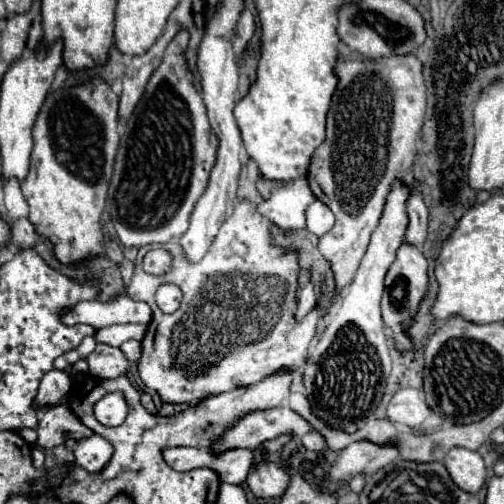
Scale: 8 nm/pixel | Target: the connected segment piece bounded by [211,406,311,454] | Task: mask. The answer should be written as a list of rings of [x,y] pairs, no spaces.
[[[289,406],[249,412],[243,420],[237,420],[227,432],[223,432],[219,440],[213,440],[211,452],[217,454],[233,448],[257,450],[261,444],[279,436],[303,436],[309,430],[309,424]]]

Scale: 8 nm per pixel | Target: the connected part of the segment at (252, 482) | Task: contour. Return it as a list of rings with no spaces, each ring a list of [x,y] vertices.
[[[263,462],[257,468],[251,468],[247,484],[257,498],[277,498],[289,486],[289,474],[285,468],[279,468],[271,462]]]

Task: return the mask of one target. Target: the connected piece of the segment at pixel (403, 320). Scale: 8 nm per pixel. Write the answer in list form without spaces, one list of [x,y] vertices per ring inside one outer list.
[[[403,242],[399,246],[399,250],[397,250],[395,262],[387,270],[385,292],[383,292],[383,300],[381,300],[383,322],[393,332],[393,340],[397,342],[399,350],[413,348],[411,340],[405,336],[405,328],[411,324],[411,320],[413,320],[425,292],[427,292],[427,260],[425,260],[425,256],[421,254],[421,250],[417,246]]]

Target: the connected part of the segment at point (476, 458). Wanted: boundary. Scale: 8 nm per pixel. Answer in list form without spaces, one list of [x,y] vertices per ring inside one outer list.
[[[451,448],[443,464],[449,476],[455,480],[455,484],[465,492],[477,494],[483,488],[487,472],[479,452],[473,452],[467,448]]]

